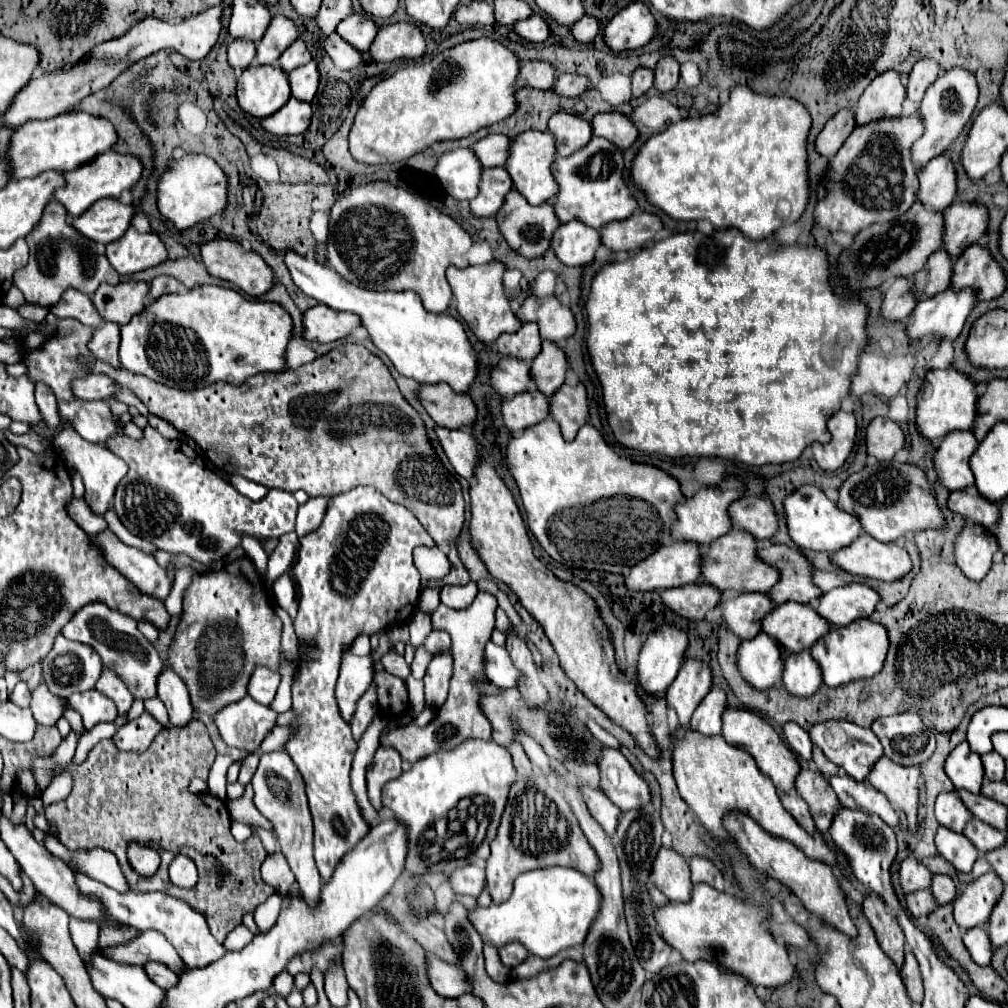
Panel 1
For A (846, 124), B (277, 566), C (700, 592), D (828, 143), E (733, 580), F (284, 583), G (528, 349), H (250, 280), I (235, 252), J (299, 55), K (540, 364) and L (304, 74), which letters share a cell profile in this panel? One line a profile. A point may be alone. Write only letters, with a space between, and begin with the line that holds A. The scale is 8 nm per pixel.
A D
B
C
E
F
G
H I
J
K
L

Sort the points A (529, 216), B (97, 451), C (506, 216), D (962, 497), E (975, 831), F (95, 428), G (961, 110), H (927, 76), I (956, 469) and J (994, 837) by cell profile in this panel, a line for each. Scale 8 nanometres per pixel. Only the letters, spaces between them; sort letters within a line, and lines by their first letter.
A C
B
D
E J
F
G
H
I

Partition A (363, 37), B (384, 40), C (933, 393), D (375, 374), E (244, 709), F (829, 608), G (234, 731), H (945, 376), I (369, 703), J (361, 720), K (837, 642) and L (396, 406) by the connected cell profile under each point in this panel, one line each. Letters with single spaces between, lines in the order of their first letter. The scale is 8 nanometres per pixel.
A
B
C H
D L
E G
F
I J
K

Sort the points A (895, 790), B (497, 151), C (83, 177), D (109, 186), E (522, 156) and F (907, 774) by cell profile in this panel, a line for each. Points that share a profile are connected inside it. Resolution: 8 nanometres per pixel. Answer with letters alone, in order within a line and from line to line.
A F
B
C D
E

